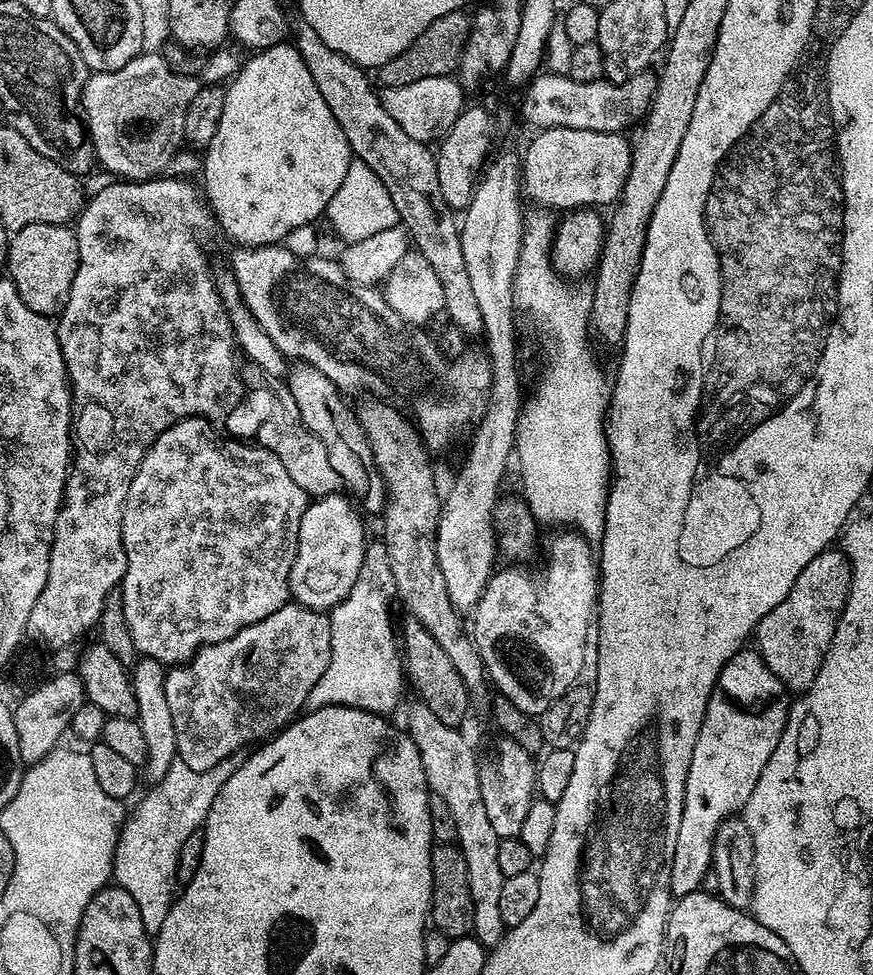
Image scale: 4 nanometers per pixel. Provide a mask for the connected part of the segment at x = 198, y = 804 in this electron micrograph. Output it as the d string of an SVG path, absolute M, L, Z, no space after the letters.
M237 754L218 762L218 766L210 766L210 770L190 770L186 762L177 758L166 770L166 778L162 778L155 786L149 787L148 793L136 804L136 809L129 811L124 817L124 825L120 827L120 837L116 843L116 853L112 863L112 880L115 887L126 890L130 898L134 898L138 906L138 914L142 914L142 926L146 926L149 934L162 930L162 922L166 922L166 914L170 910L174 899L172 887L178 884L176 867L180 857L180 847L190 834L201 831L204 820L210 814L210 806L214 806L214 798L218 798L218 790L245 762L243 755Z

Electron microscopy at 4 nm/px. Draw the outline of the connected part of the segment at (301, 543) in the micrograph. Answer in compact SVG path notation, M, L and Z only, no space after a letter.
M333 494L313 499L308 509L302 514L302 522L298 526L298 542L294 562L290 566L290 578L288 579L288 595L293 601L297 600L299 607L304 610L312 608L324 608L330 610L346 594L350 594L354 582L358 582L358 570L364 565L364 526L360 522L361 513L352 512L354 504L347 495Z

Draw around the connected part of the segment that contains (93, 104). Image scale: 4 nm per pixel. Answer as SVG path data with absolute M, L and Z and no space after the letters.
M141 53L116 71L97 72L85 79L82 118L97 163L115 177L135 182L163 173L170 158L183 145L186 109L202 87L201 80L174 72L161 53Z

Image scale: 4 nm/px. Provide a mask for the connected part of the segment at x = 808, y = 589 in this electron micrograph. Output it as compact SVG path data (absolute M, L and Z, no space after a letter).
M832 551L818 554L818 558L798 574L794 586L790 586L790 594L762 618L754 633L754 644L761 658L789 693L803 694L814 682L848 597L852 565L843 551Z

